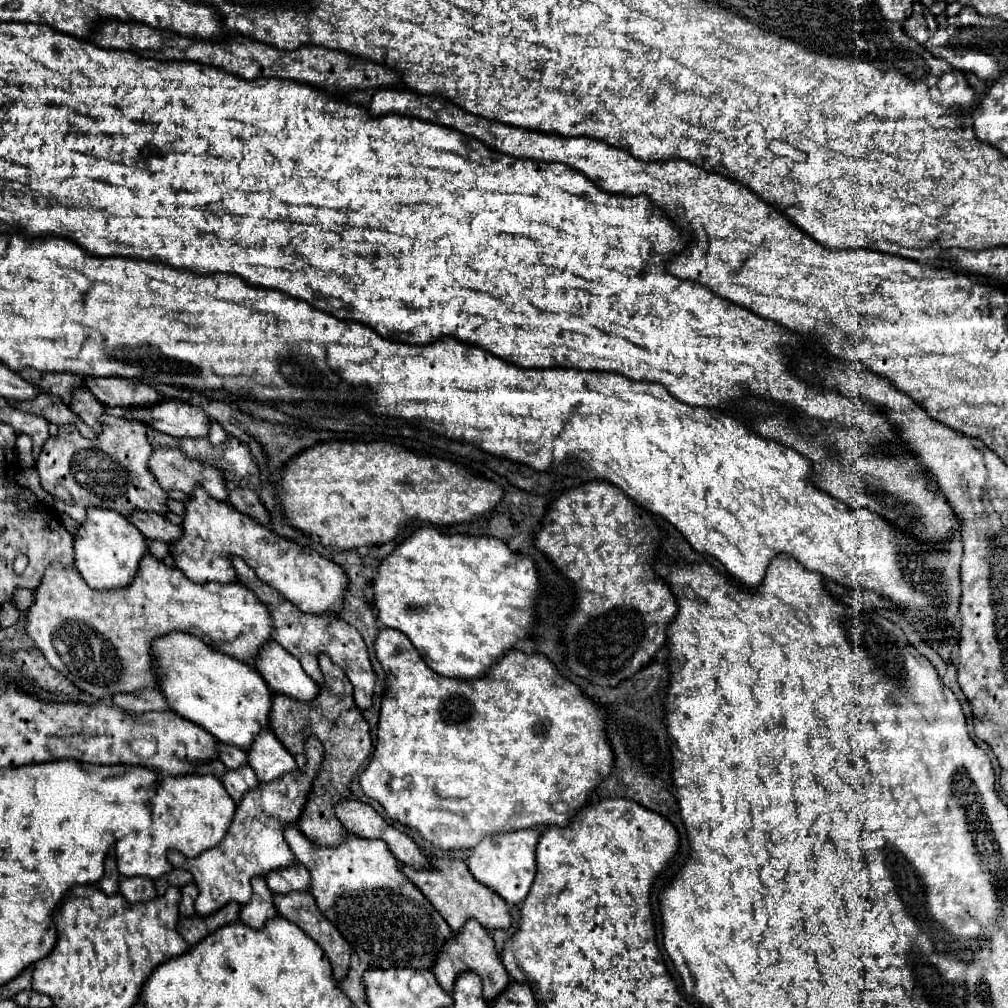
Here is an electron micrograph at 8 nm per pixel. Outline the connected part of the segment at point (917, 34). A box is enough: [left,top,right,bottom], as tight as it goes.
[904,2,938,44]

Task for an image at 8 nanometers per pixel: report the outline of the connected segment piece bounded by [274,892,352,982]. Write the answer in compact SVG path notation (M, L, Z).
M292 892L292 894L276 894L274 896L274 902L276 902L276 910L280 916L288 918L290 922L298 924L324 952L326 956L330 958L330 964L332 964L332 970L334 970L334 978L336 982L344 980L346 974L348 974L348 968L350 968L350 958L352 958L352 948L348 946L348 942L344 940L344 936L336 930L336 926L332 926L324 914L320 914L320 910L316 908L316 900L312 898L310 892Z

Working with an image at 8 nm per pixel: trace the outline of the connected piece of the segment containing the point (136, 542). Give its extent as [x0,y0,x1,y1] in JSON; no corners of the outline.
[74,508,150,590]

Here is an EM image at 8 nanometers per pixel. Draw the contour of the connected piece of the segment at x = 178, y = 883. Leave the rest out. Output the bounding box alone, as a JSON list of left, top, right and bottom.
[156,868,192,896]

